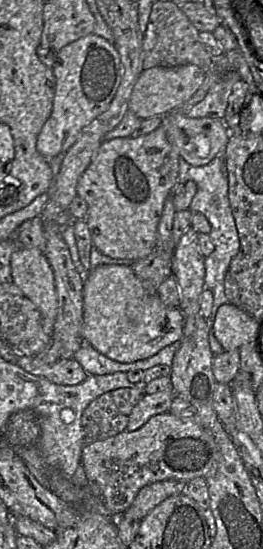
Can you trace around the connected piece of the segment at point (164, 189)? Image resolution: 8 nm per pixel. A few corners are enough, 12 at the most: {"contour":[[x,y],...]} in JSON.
{"contour":[[162,126],[101,143],[76,186],[95,249],[154,251],[179,159]]}

